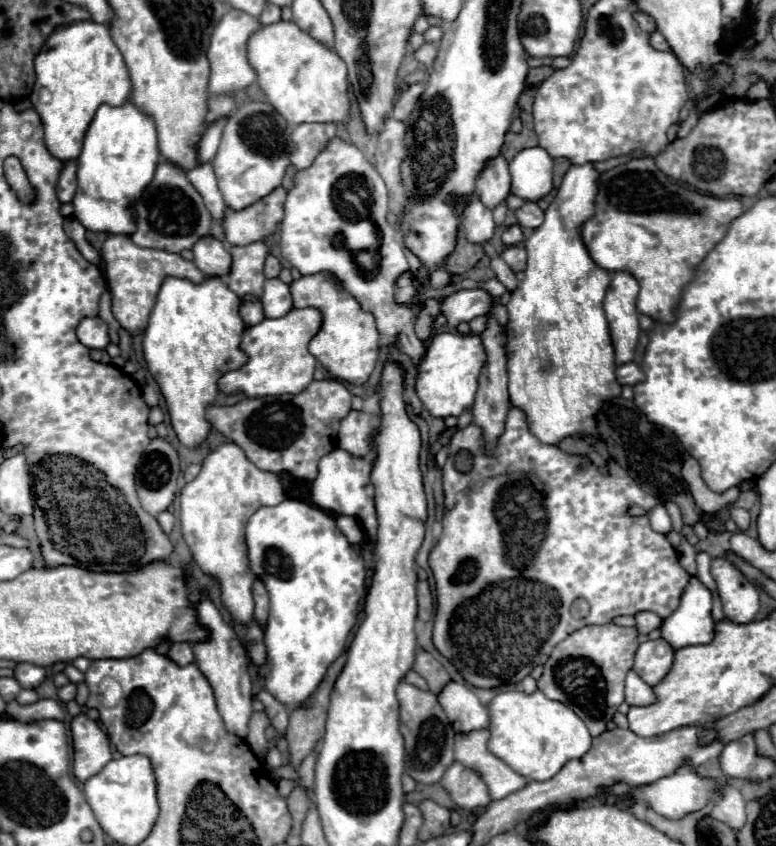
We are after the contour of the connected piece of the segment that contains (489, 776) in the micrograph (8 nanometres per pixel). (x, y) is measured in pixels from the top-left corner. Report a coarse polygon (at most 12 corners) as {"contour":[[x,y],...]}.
{"contour":[[489,730],[455,734],[455,760],[501,800],[527,784],[487,750]]}

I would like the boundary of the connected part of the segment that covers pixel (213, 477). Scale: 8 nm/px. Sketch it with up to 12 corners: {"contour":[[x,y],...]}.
{"contour":[[225,442],[181,490],[181,532],[253,618],[245,524],[285,500],[273,472]]}

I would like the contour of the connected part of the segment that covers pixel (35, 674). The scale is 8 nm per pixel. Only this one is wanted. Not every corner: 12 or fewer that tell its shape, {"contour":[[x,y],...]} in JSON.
{"contour":[[17,664],[15,680],[25,690],[45,680],[45,668]]}

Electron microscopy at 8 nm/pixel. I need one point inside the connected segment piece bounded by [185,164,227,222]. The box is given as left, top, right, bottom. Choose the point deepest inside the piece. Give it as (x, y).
(203, 179)

